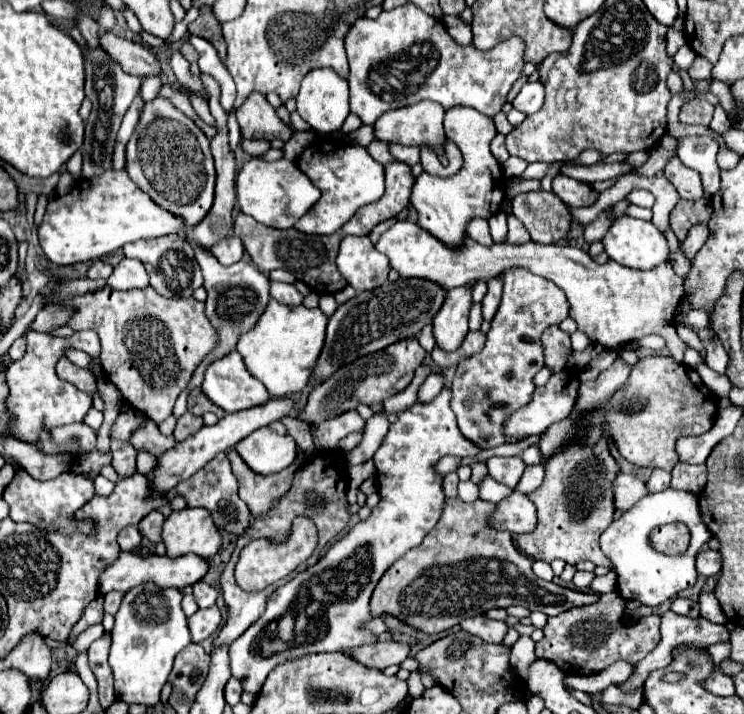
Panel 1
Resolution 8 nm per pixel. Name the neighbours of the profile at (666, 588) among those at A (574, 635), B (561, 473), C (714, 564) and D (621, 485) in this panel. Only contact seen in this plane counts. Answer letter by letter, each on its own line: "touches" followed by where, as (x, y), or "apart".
A: touches (621, 595)
B: touches (601, 547)
C: touches (695, 559)
D: touches (634, 504)

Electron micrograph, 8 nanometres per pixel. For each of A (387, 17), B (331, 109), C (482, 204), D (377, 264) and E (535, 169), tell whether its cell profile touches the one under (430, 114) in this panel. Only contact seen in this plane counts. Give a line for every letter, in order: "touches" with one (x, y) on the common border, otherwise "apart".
A: touches (412, 104)
B: apart
C: touches (443, 125)
D: apart
E: apart

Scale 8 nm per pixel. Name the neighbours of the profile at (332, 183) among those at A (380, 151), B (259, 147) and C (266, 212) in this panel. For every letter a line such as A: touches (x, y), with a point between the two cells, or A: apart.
A: touches (373, 157)
B: apart
C: touches (311, 182)

